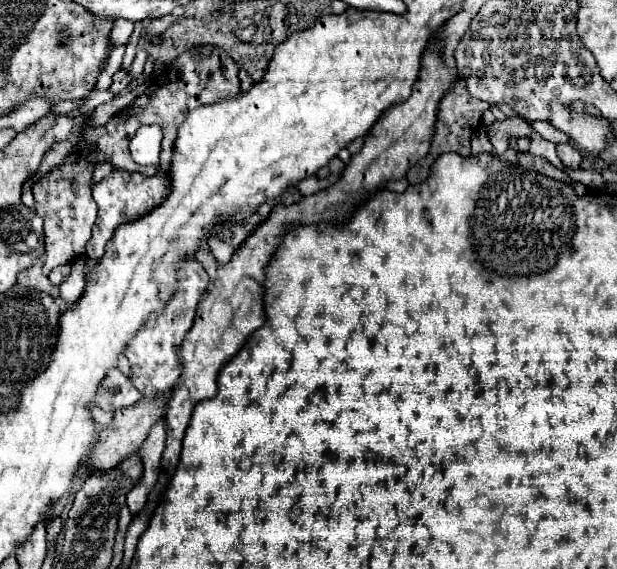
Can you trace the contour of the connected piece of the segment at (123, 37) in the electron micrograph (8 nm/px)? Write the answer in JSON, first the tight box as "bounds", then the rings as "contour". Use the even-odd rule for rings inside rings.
{"bounds":[111,18,134,47],"contour":[[[119,18],[115,21],[111,31],[111,42],[113,43],[113,47],[126,45],[133,31],[134,23],[132,21],[124,18]]]}

